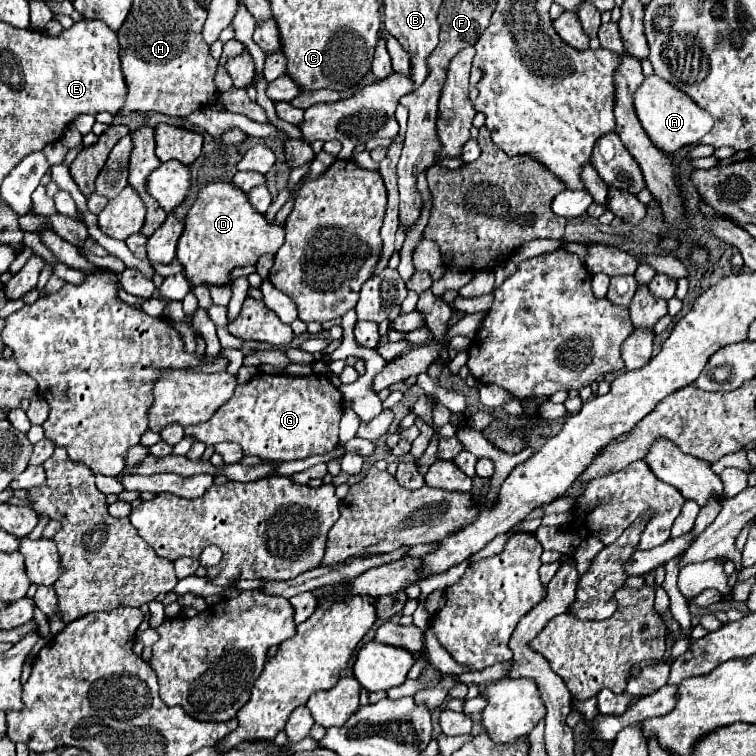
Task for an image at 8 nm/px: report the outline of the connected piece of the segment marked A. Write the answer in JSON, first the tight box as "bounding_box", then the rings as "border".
{"bounding_box":[635,74,713,154],"border":[[[655,74],[645,78],[645,82],[635,92],[635,110],[639,114],[641,126],[649,134],[651,142],[665,154],[673,154],[685,146],[701,144],[701,138],[713,126],[713,118],[711,118],[711,114],[707,114],[707,110],[699,108],[687,94],[683,94],[669,82],[663,82],[663,78],[659,78]]]}

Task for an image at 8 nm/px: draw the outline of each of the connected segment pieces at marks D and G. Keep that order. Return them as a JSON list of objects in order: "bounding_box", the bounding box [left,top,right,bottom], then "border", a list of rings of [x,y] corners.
[{"bounding_box":[177,182,285,286],"border":[[[213,182],[199,192],[197,202],[185,218],[185,230],[177,244],[177,260],[191,286],[227,286],[235,268],[257,264],[263,254],[273,254],[283,246],[285,230],[269,226],[247,200],[247,194],[229,182]]]},{"bounding_box":[185,372,343,462],"border":[[[259,372],[247,384],[237,386],[233,398],[209,422],[187,426],[185,436],[203,444],[237,442],[245,454],[259,456],[265,462],[303,460],[337,446],[341,416],[343,396],[327,376],[271,376]]]}]

